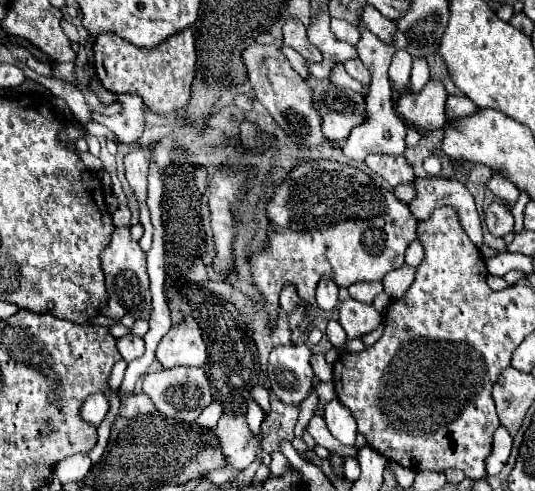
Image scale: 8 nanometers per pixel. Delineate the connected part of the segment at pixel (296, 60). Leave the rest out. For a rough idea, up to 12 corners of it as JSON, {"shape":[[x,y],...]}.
{"shape":[[282,46],[282,54],[288,58],[290,66],[298,70],[304,78],[306,60],[292,48]]}

